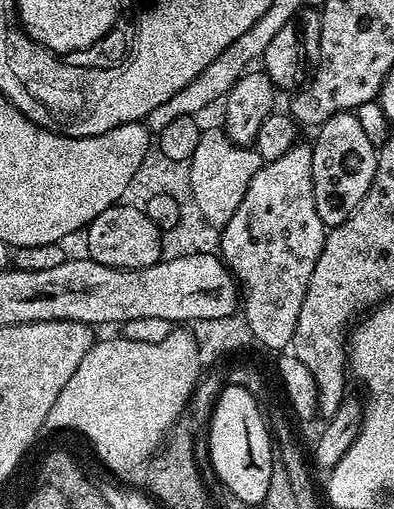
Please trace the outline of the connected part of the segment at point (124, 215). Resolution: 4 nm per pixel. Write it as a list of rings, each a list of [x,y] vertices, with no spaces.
[[[120,203],[111,205],[97,219],[93,219],[86,226],[87,253],[92,261],[108,265],[114,269],[144,269],[155,265],[164,256],[164,234],[149,219],[149,215],[142,208],[135,205]]]

